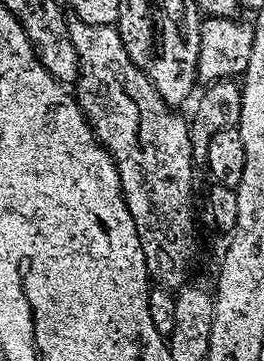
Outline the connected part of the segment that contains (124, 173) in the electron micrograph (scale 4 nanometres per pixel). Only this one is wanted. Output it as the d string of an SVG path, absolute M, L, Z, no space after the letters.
M72 17L68 19L68 32L80 62L74 98L92 124L96 138L116 162L124 200L138 229L138 241L142 241L148 274L153 280L161 279L161 284L169 288L179 288L196 255L196 203L192 200L194 144L189 120L169 107L142 69L130 61L115 26L86 25Z

